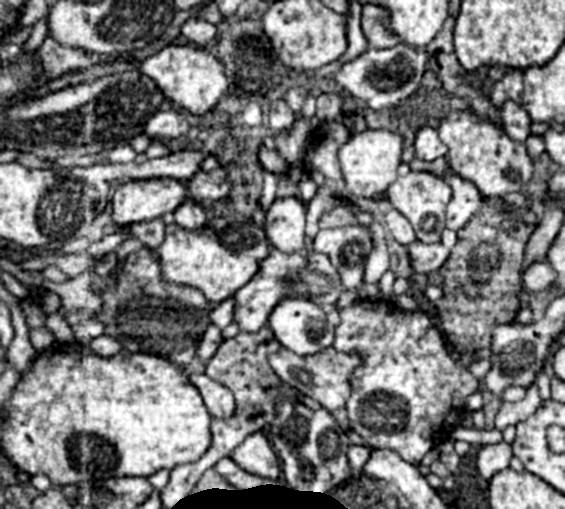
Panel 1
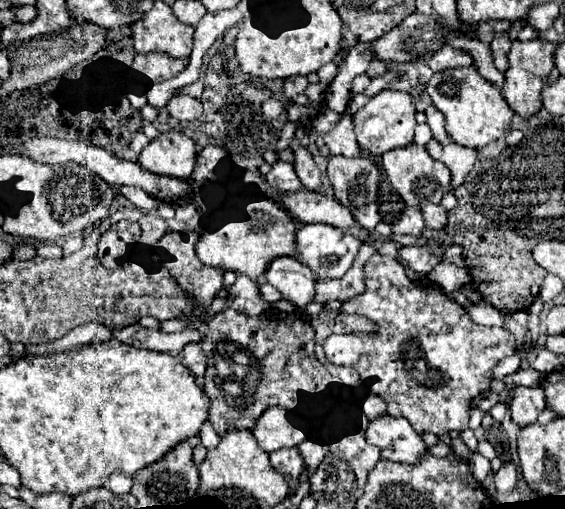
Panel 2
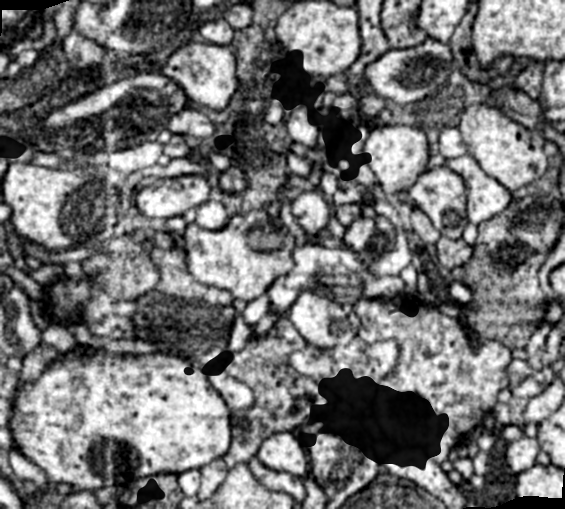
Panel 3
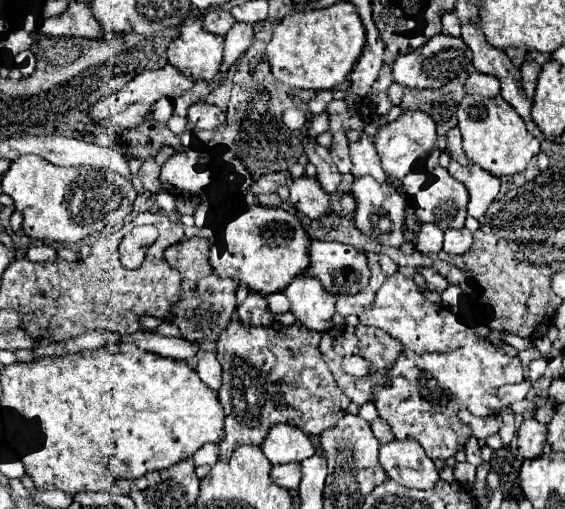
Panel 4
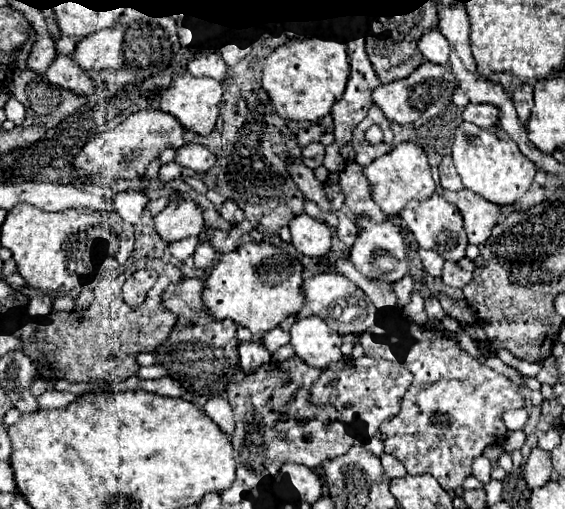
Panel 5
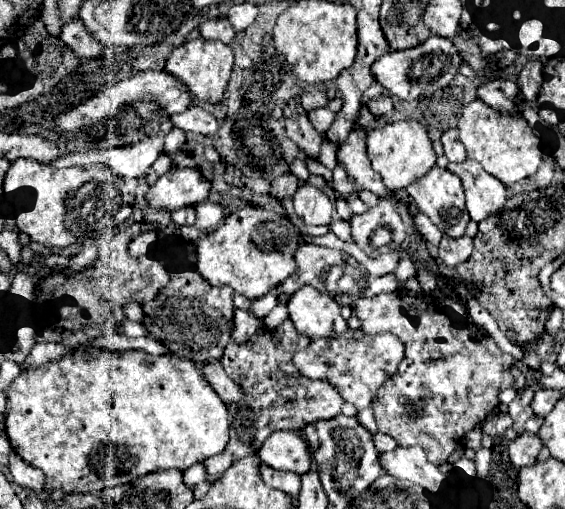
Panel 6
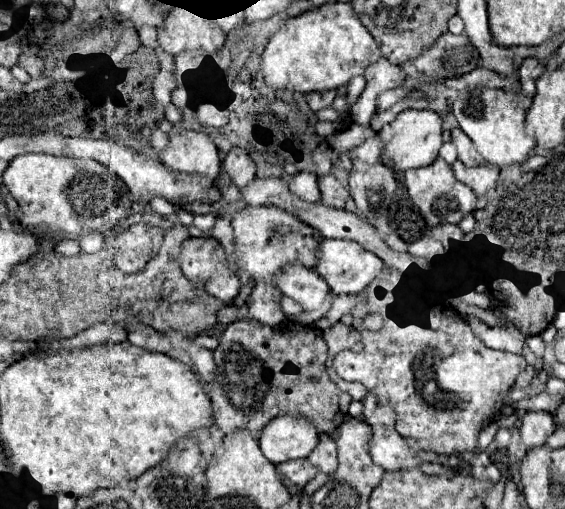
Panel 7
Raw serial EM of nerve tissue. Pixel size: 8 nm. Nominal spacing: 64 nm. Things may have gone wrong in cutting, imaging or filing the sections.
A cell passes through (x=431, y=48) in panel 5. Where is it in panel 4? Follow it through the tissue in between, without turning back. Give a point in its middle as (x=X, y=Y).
(x=451, y=26)

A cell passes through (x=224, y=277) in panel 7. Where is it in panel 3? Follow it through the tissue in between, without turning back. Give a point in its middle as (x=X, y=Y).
(x=194, y=321)

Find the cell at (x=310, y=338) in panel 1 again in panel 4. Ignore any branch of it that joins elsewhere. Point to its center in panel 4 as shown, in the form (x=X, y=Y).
(x=311, y=305)

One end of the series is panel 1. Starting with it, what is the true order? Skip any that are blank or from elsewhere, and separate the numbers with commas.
1, 3, 6, 5, 4, 2, 7

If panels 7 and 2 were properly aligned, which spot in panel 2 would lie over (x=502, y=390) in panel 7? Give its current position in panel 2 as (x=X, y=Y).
(x=492, y=365)

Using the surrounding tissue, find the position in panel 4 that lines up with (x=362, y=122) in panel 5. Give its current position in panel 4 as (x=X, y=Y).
(x=369, y=91)

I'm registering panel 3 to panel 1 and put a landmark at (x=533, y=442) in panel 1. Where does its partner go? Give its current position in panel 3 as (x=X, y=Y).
(x=558, y=439)

